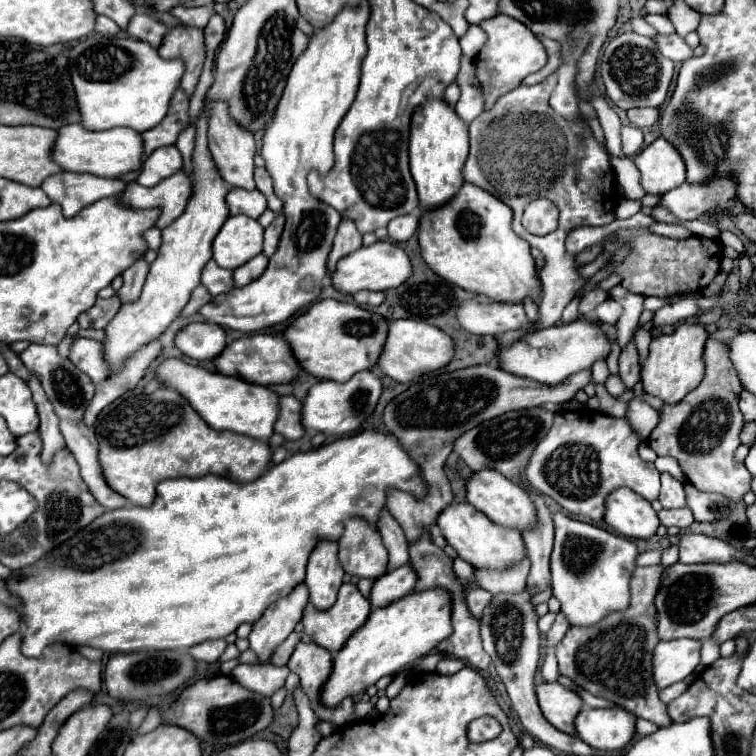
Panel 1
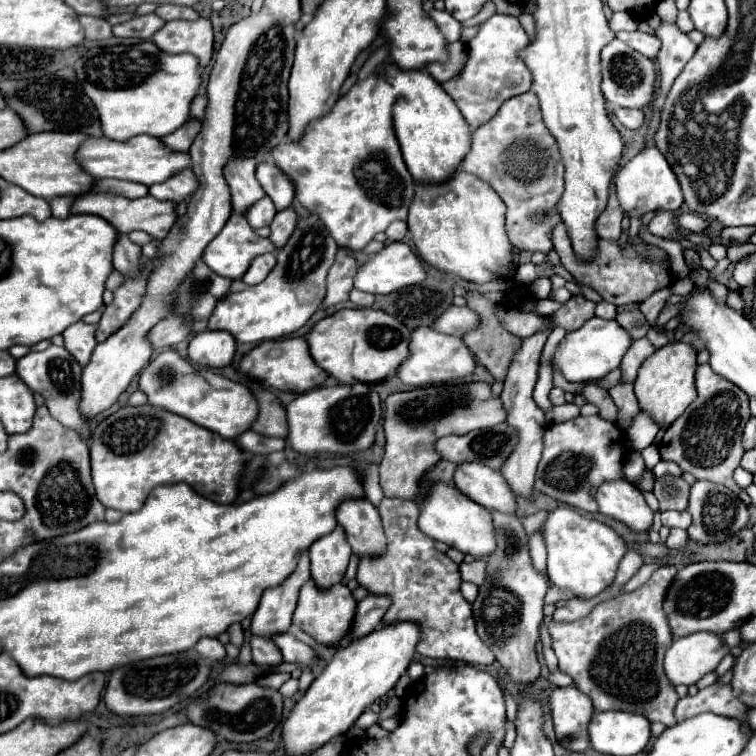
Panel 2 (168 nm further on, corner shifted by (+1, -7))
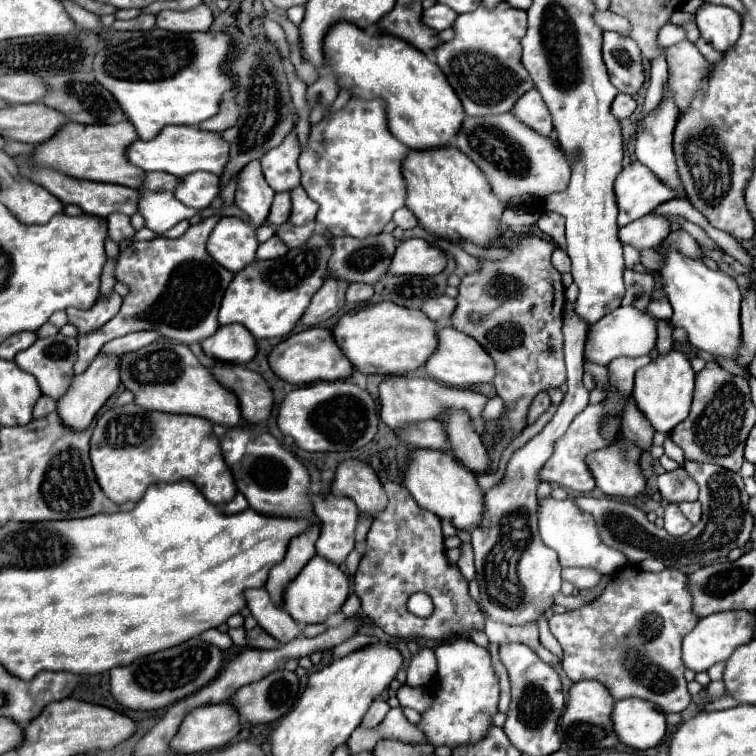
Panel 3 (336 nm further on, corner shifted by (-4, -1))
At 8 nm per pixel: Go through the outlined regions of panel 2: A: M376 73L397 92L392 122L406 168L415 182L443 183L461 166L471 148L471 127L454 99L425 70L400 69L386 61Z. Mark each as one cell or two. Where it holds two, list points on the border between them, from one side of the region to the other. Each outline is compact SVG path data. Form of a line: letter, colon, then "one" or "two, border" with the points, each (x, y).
A: one

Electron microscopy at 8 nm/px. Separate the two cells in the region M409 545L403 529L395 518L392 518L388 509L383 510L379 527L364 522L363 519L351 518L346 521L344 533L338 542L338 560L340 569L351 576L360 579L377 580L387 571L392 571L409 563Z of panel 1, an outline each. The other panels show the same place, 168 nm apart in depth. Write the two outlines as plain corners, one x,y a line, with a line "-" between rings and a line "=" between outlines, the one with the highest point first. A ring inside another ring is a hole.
388,509
383,510
379,520
378,532
381,534
382,544
388,552
388,571
395,570
409,563
409,545
403,529
=
363,519
346,521
338,542
340,569
360,579
377,580
388,571
388,552
382,544
378,527

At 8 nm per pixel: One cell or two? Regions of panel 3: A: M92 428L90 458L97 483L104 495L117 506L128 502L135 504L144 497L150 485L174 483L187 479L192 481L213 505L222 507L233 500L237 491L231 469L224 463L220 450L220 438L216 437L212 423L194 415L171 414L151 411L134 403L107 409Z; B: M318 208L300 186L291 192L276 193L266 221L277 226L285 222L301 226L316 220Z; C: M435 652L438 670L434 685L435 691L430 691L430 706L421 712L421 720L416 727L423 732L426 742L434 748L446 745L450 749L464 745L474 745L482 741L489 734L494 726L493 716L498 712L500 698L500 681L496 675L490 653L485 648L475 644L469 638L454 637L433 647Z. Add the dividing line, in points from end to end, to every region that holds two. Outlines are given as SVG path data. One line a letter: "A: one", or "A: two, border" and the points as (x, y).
A: one
B: two, border (290, 192), (290, 207), (288, 221)
C: one

